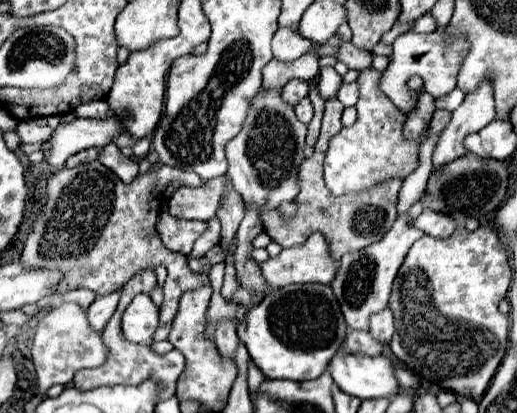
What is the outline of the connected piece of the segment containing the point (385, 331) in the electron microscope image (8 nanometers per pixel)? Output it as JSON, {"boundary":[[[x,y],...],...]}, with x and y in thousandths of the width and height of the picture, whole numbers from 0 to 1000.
{"boundary":[[[745,746],[745,751],[737,751],[737,755],[729,755],[729,760],[718,765],[714,804],[718,804],[718,814],[725,823],[733,823],[741,833],[756,828],[764,794],[760,794],[760,760],[756,760],[752,746]]]}

